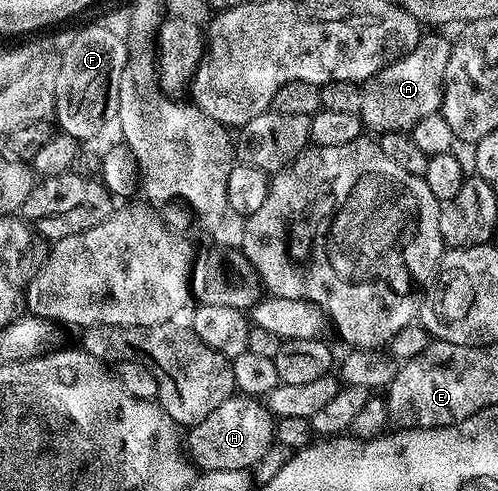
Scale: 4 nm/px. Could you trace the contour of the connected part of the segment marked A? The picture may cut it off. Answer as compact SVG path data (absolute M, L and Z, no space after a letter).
M425 32L414 51L363 82L364 95L359 115L361 122L373 129L373 134L411 131L418 119L426 119L426 115L440 112L440 104L444 101L444 80L453 47L453 42L447 41L440 33L443 32Z

